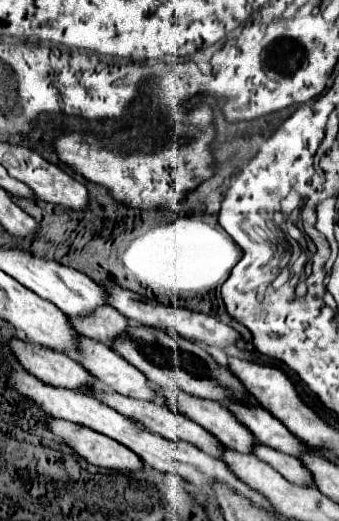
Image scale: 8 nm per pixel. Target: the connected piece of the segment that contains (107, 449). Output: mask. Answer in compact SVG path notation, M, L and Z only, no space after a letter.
M49 420L49 430L67 440L67 444L83 456L89 464L101 468L117 468L117 470L141 470L143 460L131 452L127 446L111 440L105 434L99 434L87 426L73 424L67 420Z

